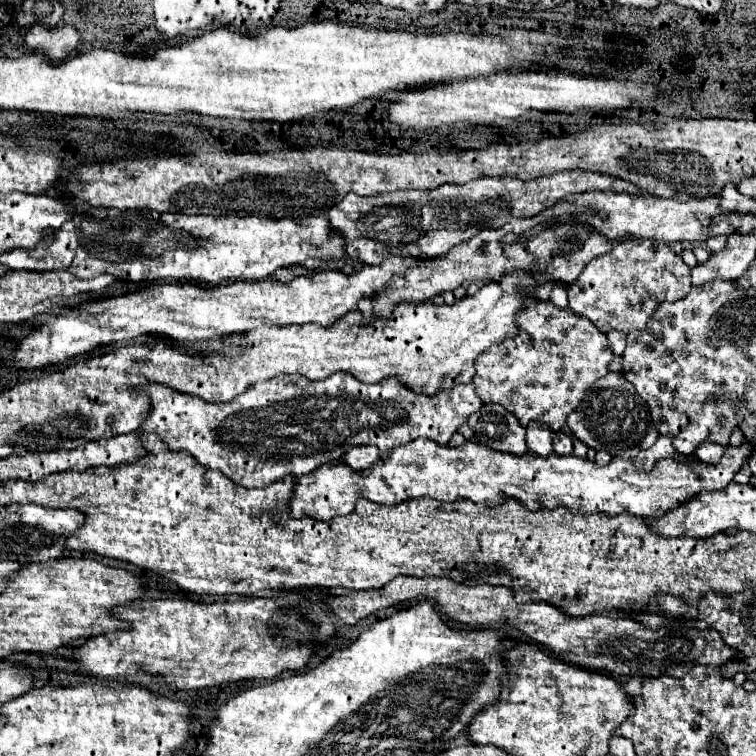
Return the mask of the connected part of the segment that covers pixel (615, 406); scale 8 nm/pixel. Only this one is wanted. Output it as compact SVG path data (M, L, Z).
M607 373L601 381L597 381L597 385L585 393L581 409L569 415L567 425L573 437L583 441L587 447L595 451L603 449L611 457L621 459L633 459L641 449L649 449L653 441L659 439L647 403L639 397L633 383L629 383L623 373Z

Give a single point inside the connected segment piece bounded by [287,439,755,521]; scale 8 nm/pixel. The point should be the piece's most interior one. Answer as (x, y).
(422, 468)

